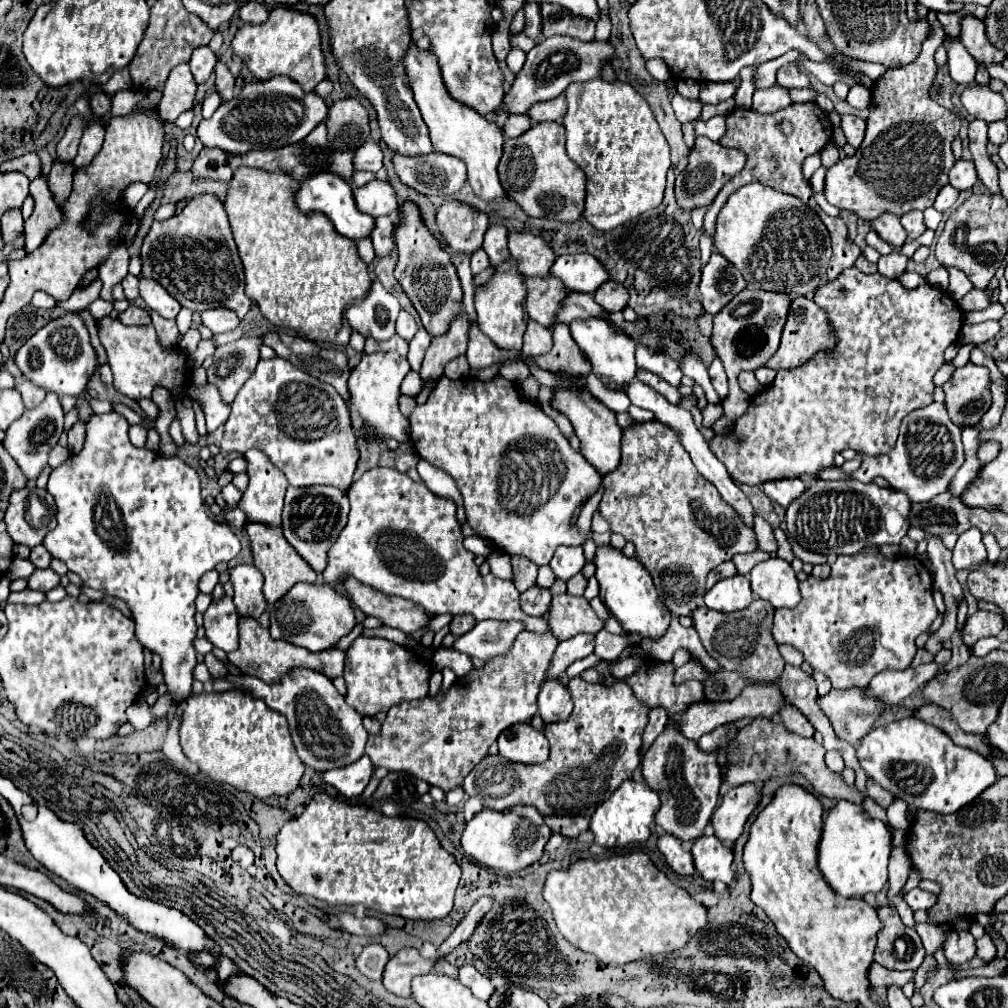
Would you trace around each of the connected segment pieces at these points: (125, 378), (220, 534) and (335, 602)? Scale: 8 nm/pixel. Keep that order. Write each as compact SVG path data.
M104 317L96 321L96 329L98 329L98 337L102 347L106 349L108 355L108 365L112 367L114 373L114 387L130 397L130 399L142 399L142 397L150 397L152 389L156 385L164 385L166 389L174 389L174 387L184 387L190 383L190 369L186 365L186 355L180 351L172 351L166 353L156 339L156 331L152 325L146 327L128 327L124 323L120 323L118 319L112 317Z
M114 411L92 415L86 425L84 449L50 473L46 489L56 501L58 525L44 537L44 547L52 557L62 559L82 579L82 585L126 601L136 623L138 641L162 657L166 695L172 697L172 703L182 703L192 693L196 667L194 599L200 593L198 581L218 563L232 561L240 551L240 541L226 523L210 517L200 497L198 473L180 457L164 457L134 447L128 439L128 421Z
M296 583L282 599L278 599L270 609L270 631L274 639L284 639L292 645L306 647L310 651L330 649L336 639L352 631L356 625L354 609L350 601L340 595L330 585L310 585Z

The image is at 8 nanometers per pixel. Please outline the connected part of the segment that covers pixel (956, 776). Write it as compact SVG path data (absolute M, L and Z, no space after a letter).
M916 717L872 729L858 745L856 757L874 783L922 811L954 813L996 781L996 769L986 757L956 747L948 735Z

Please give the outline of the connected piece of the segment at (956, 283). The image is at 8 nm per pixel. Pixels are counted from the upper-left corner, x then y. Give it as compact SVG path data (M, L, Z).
M946 267L948 273L950 273L950 287L948 287L948 295L954 299L954 301L960 301L968 291L974 289L972 281L966 277L966 273L962 273L960 269L956 267Z

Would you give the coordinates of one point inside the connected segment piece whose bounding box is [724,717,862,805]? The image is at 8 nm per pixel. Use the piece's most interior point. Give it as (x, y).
(763, 749)

